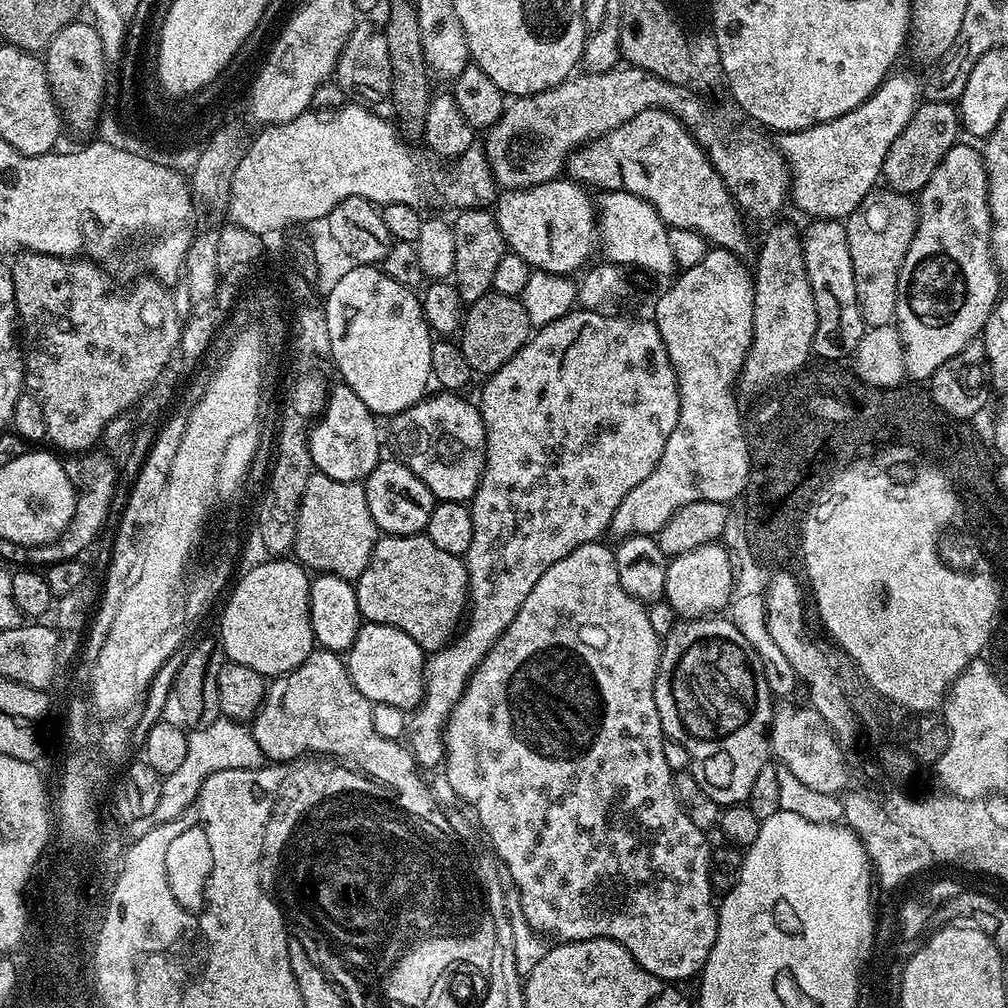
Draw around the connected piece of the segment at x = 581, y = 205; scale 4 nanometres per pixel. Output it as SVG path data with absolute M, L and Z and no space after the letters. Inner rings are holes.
M557 178L536 188L501 191L494 205L498 230L510 252L520 256L530 269L559 276L576 274L598 248L598 208L591 194L571 178Z

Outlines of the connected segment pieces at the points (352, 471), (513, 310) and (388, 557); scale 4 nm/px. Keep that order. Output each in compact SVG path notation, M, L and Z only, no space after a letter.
M340 382L329 391L328 403L308 432L308 444L313 469L321 476L351 484L363 482L382 459L377 417L354 394L347 384Z
M491 290L473 304L467 305L464 323L458 333L458 345L473 373L491 374L510 362L518 350L522 350L533 331L524 303L519 298Z
M427 534L381 535L370 554L370 562L366 562L366 570L362 570L354 587L358 610L367 623L394 626L402 630L402 634L410 634L410 638L418 642L425 654L431 654L450 643L465 619L468 607L468 566L461 557L446 554L446 550L434 546Z

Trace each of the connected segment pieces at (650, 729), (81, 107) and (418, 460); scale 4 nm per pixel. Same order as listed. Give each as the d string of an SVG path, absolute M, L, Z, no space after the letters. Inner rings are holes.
M604 542L578 546L578 550L566 554L562 562L554 562L554 566L538 578L534 590L526 594L522 610L514 614L514 622L506 626L498 642L494 642L468 679L466 690L462 698L458 698L444 728L442 773L453 794L476 811L474 820L479 831L481 828L488 835L497 858L508 867L507 875L512 875L520 891L519 915L534 931L548 938L557 936L555 939L560 942L594 938L613 940L623 944L650 974L669 982L681 982L703 973L706 958L710 958L710 950L716 941L718 904L715 899L712 901L712 848L704 837L707 836L705 829L694 826L684 813L684 807L676 797L674 773L670 766L666 766L666 754L662 754L666 737L654 698L661 647L662 637L650 626L647 607L626 594L622 582L618 582L615 551L607 548Z
M73 22L59 30L58 34L48 44L42 59L44 69L48 72L48 81L52 87L52 93L56 95L56 103L60 106L63 119L68 120L76 128L92 128L96 119L100 116L100 106L104 102L104 87L108 84L108 67L110 61L104 54L104 43L99 38L98 30L91 22Z
M455 391L425 395L417 404L395 413L392 420L392 448L395 459L406 464L436 496L437 501L471 501L478 490L486 462L486 430L479 407Z

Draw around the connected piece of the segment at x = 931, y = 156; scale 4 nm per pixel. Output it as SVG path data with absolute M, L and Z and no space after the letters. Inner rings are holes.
M937 100L921 103L920 107L916 109L914 118L910 118L906 130L902 130L902 134L898 134L898 138L894 138L894 146L890 146L890 151L886 154L882 173L883 183L894 192L919 194L930 182L930 174L934 174L934 170L938 170L944 155L958 143L956 128L958 132L959 124L960 114L955 103L943 104Z

